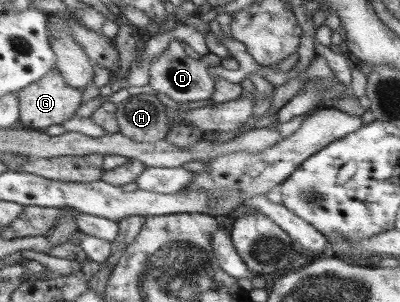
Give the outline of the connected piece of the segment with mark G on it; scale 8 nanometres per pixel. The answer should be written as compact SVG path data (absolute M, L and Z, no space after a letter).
M56 70L47 71L41 79L30 83L27 87L16 91L18 101L17 126L27 130L43 131L49 125L59 125L62 121L74 116L81 105L81 90L73 89L63 81L61 74Z

